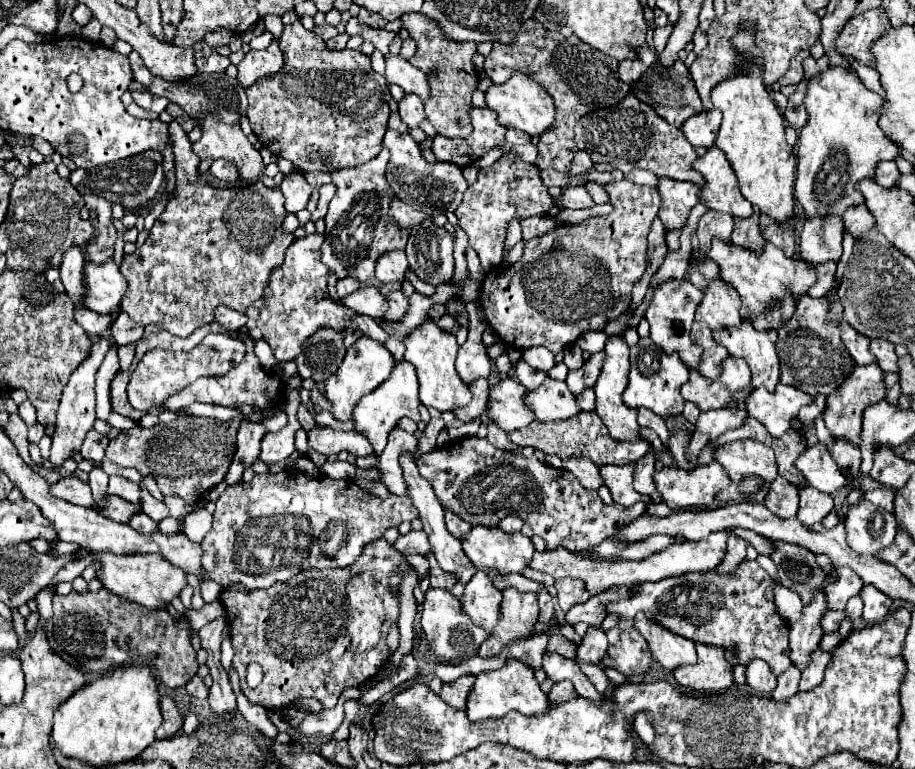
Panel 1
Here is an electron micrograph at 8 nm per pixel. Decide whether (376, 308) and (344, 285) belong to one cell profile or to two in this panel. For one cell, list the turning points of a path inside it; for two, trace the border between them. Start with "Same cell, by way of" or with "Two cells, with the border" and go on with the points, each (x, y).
Two cells, with the border (340, 297), (348, 297), (350, 294), (356, 293), (356, 290), (359, 290), (362, 286)

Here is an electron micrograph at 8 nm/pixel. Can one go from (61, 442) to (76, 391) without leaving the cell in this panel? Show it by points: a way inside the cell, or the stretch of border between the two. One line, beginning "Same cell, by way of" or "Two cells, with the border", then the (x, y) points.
Same cell, by way of (65, 416)

